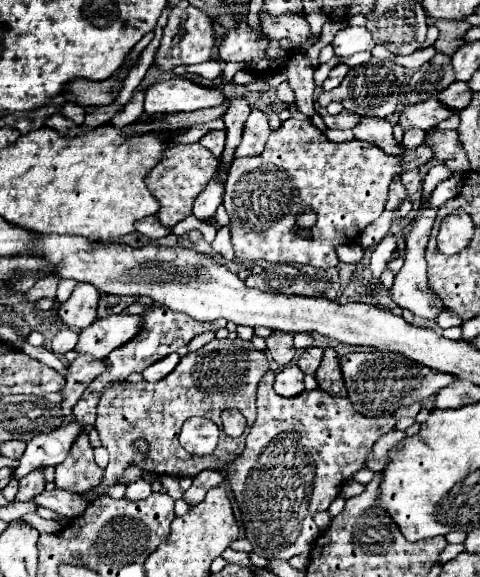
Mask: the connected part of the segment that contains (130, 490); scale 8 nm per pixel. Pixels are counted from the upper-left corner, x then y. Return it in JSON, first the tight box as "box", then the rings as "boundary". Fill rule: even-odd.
{"box":[124,480,152,500],"boundary":[[[138,480],[138,482],[128,484],[124,496],[126,496],[128,500],[144,500],[144,498],[150,496],[150,492],[152,492],[150,483],[146,482],[146,480]]]}

